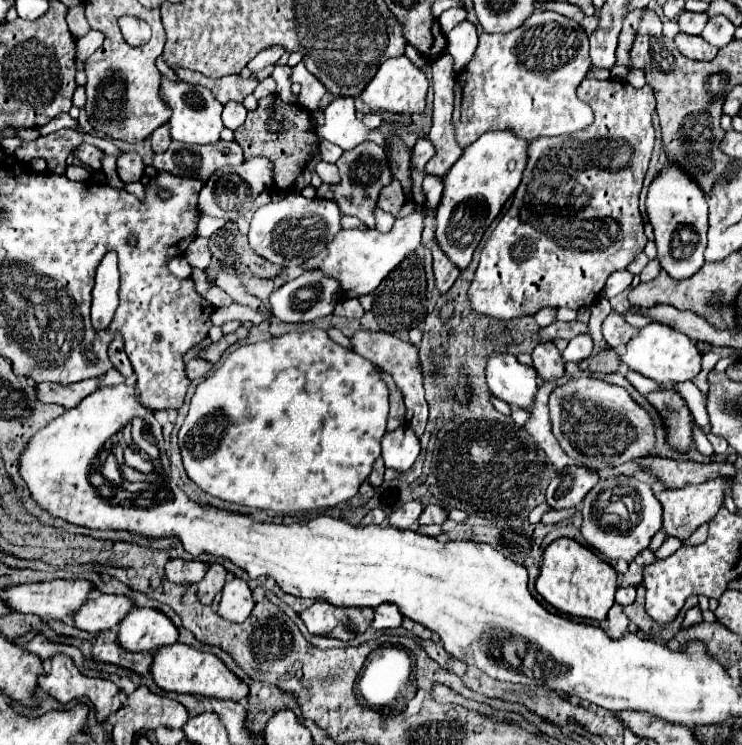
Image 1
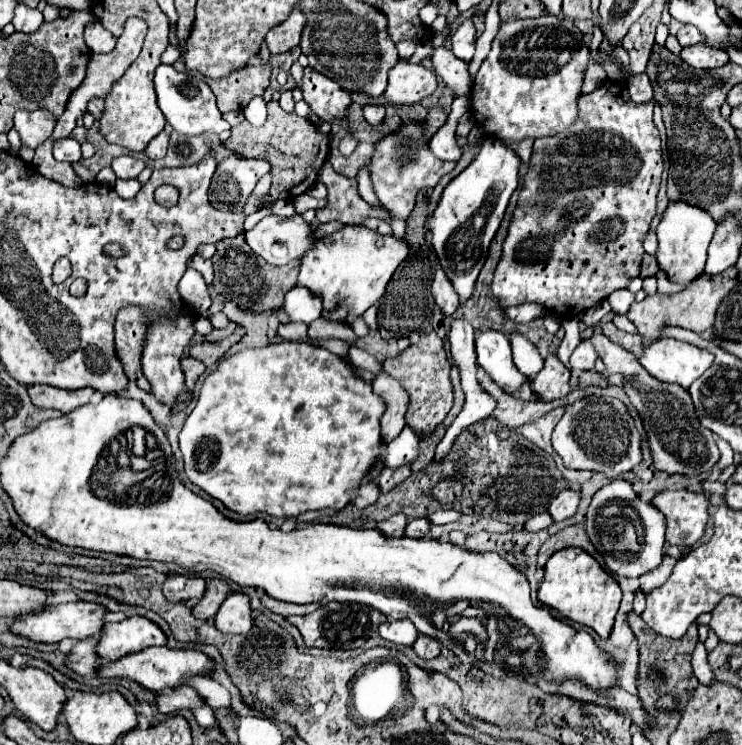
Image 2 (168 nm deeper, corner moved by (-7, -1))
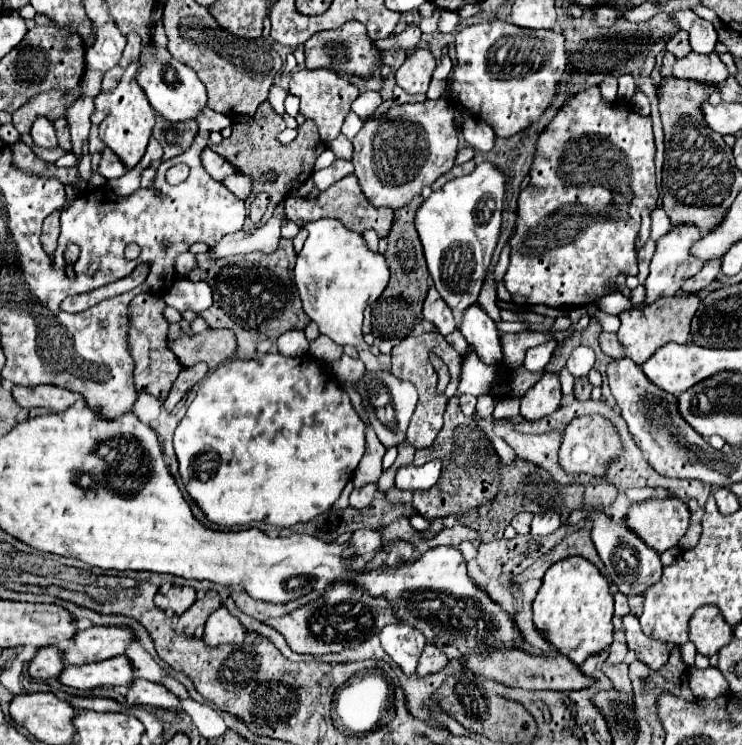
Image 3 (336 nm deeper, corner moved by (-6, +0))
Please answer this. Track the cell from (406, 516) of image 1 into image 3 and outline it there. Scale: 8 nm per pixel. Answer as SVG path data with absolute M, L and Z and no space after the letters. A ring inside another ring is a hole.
M358 529L350 539L350 549L354 549L358 555L372 553L378 549L378 545L382 545L382 539L380 529Z

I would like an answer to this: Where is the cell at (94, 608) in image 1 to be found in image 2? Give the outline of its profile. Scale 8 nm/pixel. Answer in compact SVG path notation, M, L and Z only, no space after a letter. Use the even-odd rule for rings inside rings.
M67 602L67 604L59 604L59 606L47 606L41 612L35 612L35 614L17 616L15 622L9 626L9 630L15 636L23 636L27 640L41 642L41 644L55 644L55 642L61 642L63 638L83 640L83 638L89 638L89 636L99 636L99 630L103 628L101 616L105 612L107 610L103 606L99 606L99 604Z

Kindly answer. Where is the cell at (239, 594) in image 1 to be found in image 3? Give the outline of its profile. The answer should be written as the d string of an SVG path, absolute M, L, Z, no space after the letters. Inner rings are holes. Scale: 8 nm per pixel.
M224 605L218 607L208 617L204 627L204 641L210 647L222 645L222 643L242 643L244 635L246 635L244 625Z

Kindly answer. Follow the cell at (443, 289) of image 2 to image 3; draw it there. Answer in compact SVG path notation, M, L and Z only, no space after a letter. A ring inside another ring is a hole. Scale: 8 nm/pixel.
M430 287L428 297L426 297L426 301L424 301L424 311L422 311L422 315L424 315L424 319L432 321L442 335L452 333L454 327L456 327L450 307L442 301L440 293L436 291L436 287Z

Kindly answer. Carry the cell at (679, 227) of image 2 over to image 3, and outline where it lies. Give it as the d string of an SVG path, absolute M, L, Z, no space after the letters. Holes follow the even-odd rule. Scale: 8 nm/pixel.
M682 223L682 225L674 225L664 237L660 237L656 241L656 253L654 253L652 263L650 263L650 275L648 275L646 283L644 283L644 287L646 287L646 303L656 301L658 297L676 295L680 291L680 287L684 285L684 281L694 277L702 269L702 261L692 255L694 243L698 243L702 237L704 237L704 233L696 225Z

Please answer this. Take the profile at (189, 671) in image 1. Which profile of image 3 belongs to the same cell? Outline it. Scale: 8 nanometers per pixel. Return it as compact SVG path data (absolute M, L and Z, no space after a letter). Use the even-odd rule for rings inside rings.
M118 655L106 661L90 663L90 665L68 665L60 681L64 685L76 687L76 689L94 689L104 685L132 685L134 683L134 665L128 661L126 655Z

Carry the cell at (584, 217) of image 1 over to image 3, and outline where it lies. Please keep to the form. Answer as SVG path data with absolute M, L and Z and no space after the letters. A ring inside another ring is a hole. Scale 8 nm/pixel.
M590 87L582 93L578 93L552 121L550 125L540 133L536 141L536 153L530 167L530 183L526 189L522 189L518 199L518 223L516 231L510 239L510 267L504 277L504 285L512 295L526 297L532 305L548 305L548 307L582 307L588 303L594 303L602 295L610 293L616 285L618 275L638 275L638 261L636 261L636 249L634 241L640 229L640 215L644 209L654 211L658 201L658 185L656 185L656 171L654 171L654 133L652 133L652 119L650 115L640 115L634 111L628 103L622 101L604 101L598 87Z

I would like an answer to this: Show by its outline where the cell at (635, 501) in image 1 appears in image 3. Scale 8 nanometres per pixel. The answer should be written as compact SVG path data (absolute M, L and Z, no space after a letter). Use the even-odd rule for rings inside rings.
M590 511L588 519L592 521L592 541L594 547L600 555L600 559L606 565L606 575L612 583L618 585L618 589L624 595L640 595L644 593L650 585L654 585L662 577L662 563L660 563L660 553L648 547L628 525L626 519L612 521L610 515L604 511Z

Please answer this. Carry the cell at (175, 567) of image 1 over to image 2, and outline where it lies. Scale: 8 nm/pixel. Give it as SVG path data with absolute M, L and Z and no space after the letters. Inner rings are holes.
M169 576L163 584L163 596L169 602L187 602L205 594L205 580L193 576Z

